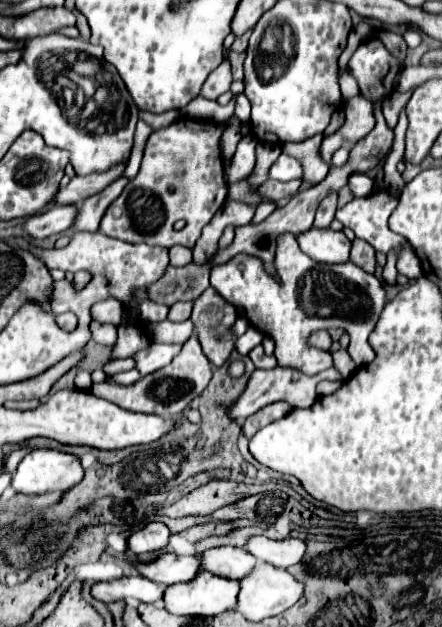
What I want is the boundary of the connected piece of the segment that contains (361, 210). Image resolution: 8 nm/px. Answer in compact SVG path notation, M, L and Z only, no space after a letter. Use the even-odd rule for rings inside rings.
M380 191L374 197L356 197L336 211L336 219L350 227L356 237L368 241L376 251L388 253L392 247L404 243L404 239L388 229L388 217L396 209L398 199Z

